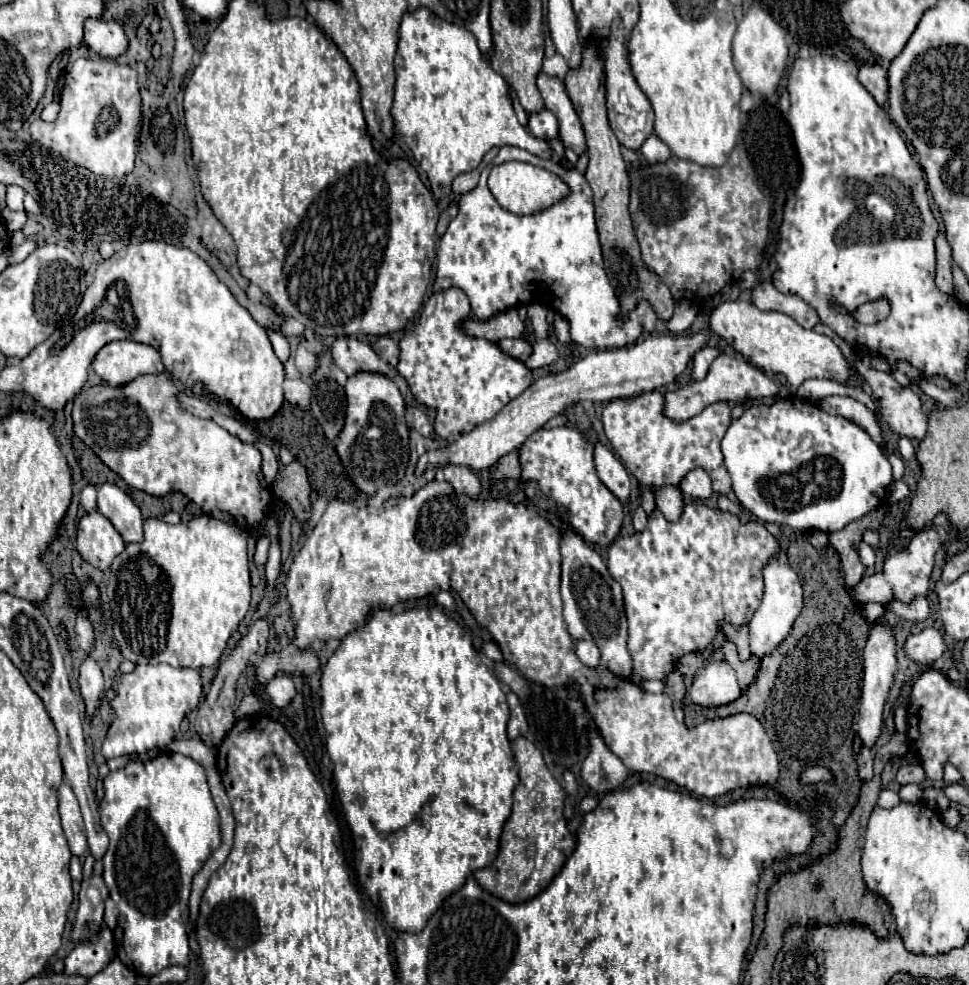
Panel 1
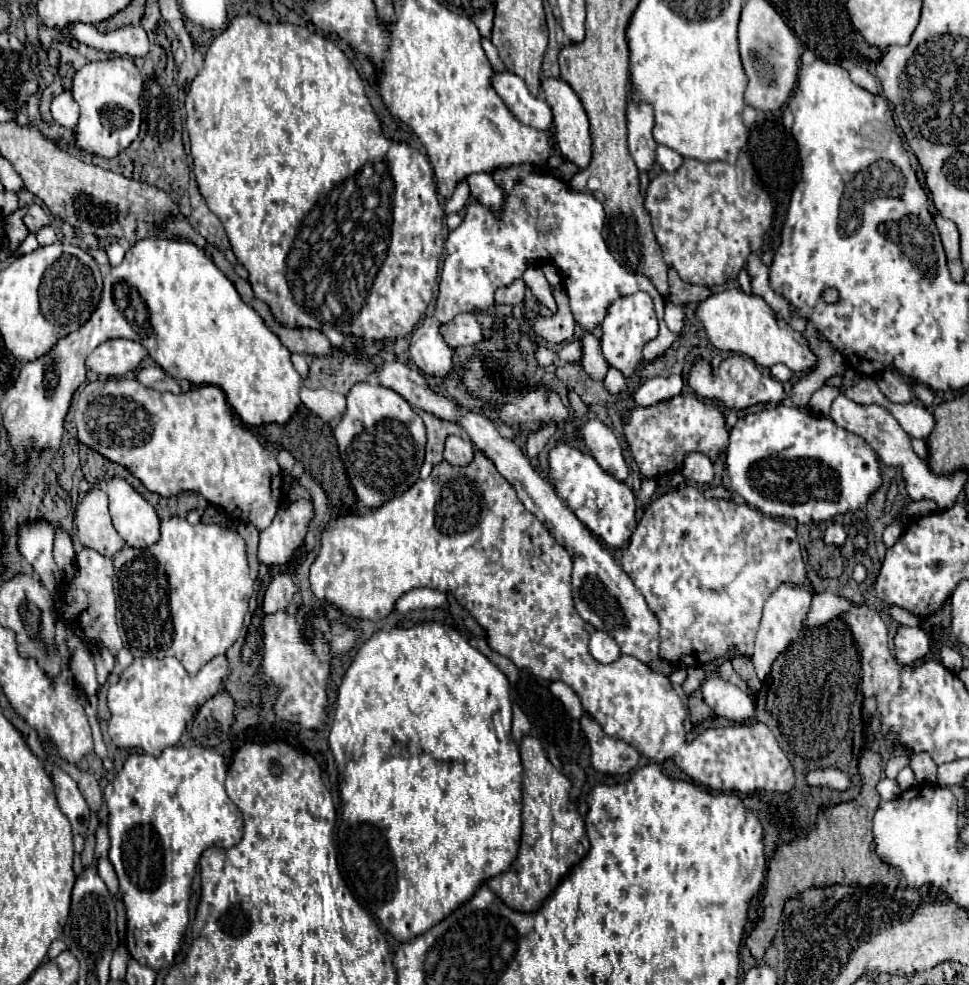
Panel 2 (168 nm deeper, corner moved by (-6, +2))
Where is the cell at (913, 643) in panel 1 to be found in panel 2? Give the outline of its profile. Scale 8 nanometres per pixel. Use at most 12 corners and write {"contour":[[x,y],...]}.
{"contour":[[902,625],[894,653],[902,665],[928,655],[932,639],[920,627]]}

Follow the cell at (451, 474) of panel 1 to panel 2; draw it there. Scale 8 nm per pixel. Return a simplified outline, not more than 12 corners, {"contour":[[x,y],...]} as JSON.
{"contour":[[448,435],[444,459],[468,465],[474,457],[466,435]]}

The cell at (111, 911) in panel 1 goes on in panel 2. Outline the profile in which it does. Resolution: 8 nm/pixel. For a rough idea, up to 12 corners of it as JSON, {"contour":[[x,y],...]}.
{"contour":[[110,859],[98,861],[98,873],[112,895],[118,895],[118,879]]}

